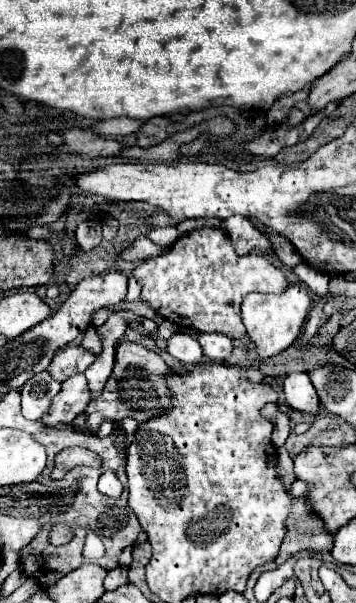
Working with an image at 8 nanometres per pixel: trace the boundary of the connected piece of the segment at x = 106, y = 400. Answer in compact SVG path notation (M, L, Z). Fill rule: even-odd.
M119 341L115 349L115 367L111 377L107 379L99 397L95 397L87 405L87 429L97 433L101 421L111 419L121 423L125 417L135 419L137 423L145 423L149 419L157 419L171 411L171 391L167 387L167 379L175 373L155 351L149 351L143 345Z

